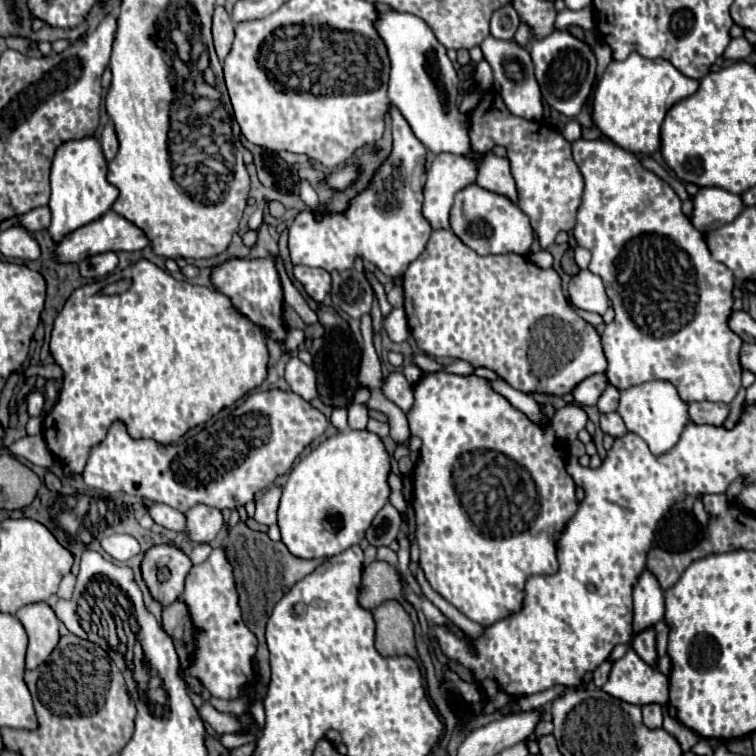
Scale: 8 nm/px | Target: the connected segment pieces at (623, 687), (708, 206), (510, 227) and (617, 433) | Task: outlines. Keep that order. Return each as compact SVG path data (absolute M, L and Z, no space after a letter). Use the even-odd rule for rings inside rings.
M631 646L621 660L613 662L609 680L603 690L613 698L637 706L651 702L665 706L669 702L667 676L663 676L657 668L647 666Z
M701 188L693 198L693 218L691 224L707 234L731 220L735 220L743 210L743 200L739 194L731 194L719 188Z
M471 184L455 194L455 204L451 208L451 230L453 234L471 250L481 256L487 254L525 254L533 242L533 228L527 214L503 194L483 190L477 184Z
M611 412L611 414L601 414L601 422L599 422L599 428L613 436L613 438L621 438L627 434L627 428L623 426L623 420L617 412Z

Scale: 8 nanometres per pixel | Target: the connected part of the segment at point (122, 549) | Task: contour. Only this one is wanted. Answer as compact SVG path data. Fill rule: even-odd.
M111 534L111 536L103 538L101 546L111 558L115 558L119 562L125 562L125 560L133 558L135 554L139 554L139 542L129 534Z

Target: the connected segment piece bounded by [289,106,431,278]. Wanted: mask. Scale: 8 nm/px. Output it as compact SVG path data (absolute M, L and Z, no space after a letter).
M389 106L389 114L391 114L391 132L393 132L393 152L391 152L391 156L385 160L385 164L375 174L375 180L369 186L369 190L359 194L351 202L347 212L327 214L323 222L313 220L313 214L309 210L299 212L299 216L293 220L293 224L289 228L289 252L291 252L291 262L293 264L303 264L303 266L323 268L327 272L333 272L333 270L353 268L353 258L363 256L365 260L373 262L385 276L397 278L423 252L423 248L427 244L427 238L431 234L431 226L421 214L423 186L425 186L425 152L427 150L415 138L407 120L399 114L399 110L395 106Z

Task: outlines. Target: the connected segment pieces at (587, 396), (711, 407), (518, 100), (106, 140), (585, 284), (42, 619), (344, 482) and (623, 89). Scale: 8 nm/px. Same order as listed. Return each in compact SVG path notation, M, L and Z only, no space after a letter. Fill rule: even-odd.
M593 374L589 378L585 378L579 386L575 386L573 396L575 402L579 406L595 406L599 400L599 394L603 394L603 390L609 386L607 376L605 374Z
M691 402L689 404L689 416L695 424L723 426L729 412L731 412L731 406L725 402Z
M487 36L481 42L481 50L485 60L489 62L495 78L495 90L501 94L505 106L511 110L511 114L527 118L527 120L541 120L543 116L543 102L541 102L541 90L533 74L533 62L529 56L529 50L519 46L513 38L511 40L499 40L493 36Z
M111 122L103 128L103 134L101 134L101 140L99 142L101 142L101 148L103 148L105 160L115 158L115 154L119 150L119 142L117 142L117 136L115 136L115 130L113 130L113 124Z
M581 270L569 282L569 298L575 308L595 314L605 314L609 308L609 298L605 294L603 282L599 276L591 274L589 270Z
M35 602L23 606L17 614L19 622L27 630L27 670L37 668L47 660L59 642L59 620L47 602Z
M349 430L349 432L337 432L329 438L325 438L321 444L317 444L307 456L303 456L291 470L285 486L283 486L283 496L281 496L281 504L279 504L279 528L281 528L281 536L283 536L283 544L291 550L291 554L299 556L299 558L331 558L335 554L341 554L343 550L347 550L349 546L355 546L359 544L363 538L365 538L365 532L367 532L367 526L371 526L373 518L377 516L377 512L387 504L389 500L389 494L391 494L391 486L387 482L389 478L389 472L391 472L391 458L385 450L385 444L381 442L381 438L375 434L375 432L369 432L369 430ZM333 514L339 516L339 520L329 520Z
M629 54L625 60L611 60L601 76L593 98L593 122L617 146L637 156L649 156L661 146L659 130L667 110L679 100L695 94L697 88L699 82L681 74L671 62Z

